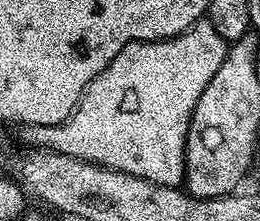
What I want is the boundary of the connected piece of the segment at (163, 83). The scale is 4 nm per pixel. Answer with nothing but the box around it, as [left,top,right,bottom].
[26,19,228,186]

